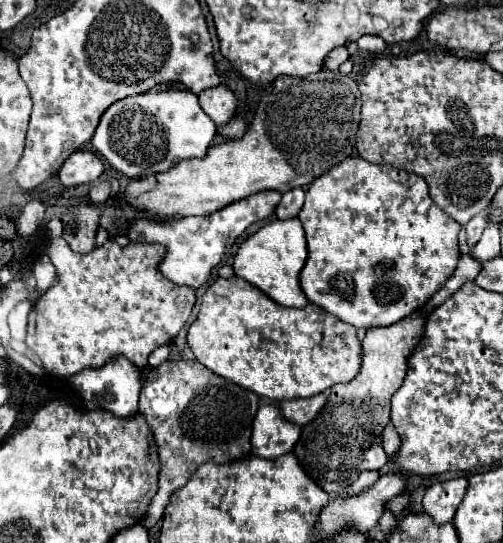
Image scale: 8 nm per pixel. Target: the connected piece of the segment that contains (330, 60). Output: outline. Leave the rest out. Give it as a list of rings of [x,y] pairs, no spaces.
[[[341,46],[332,50],[325,58],[325,66],[330,71],[338,71],[342,63],[349,59],[350,54],[346,46]]]

